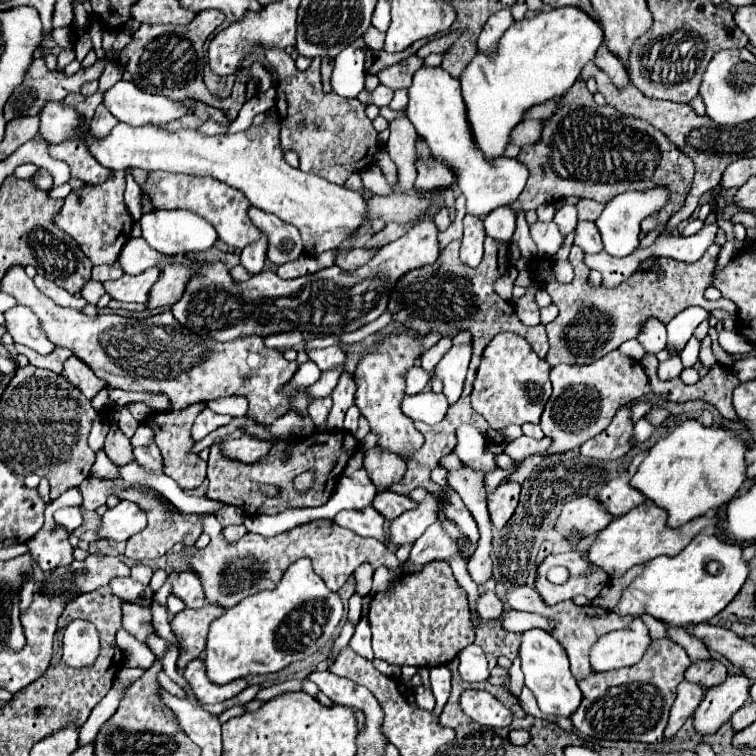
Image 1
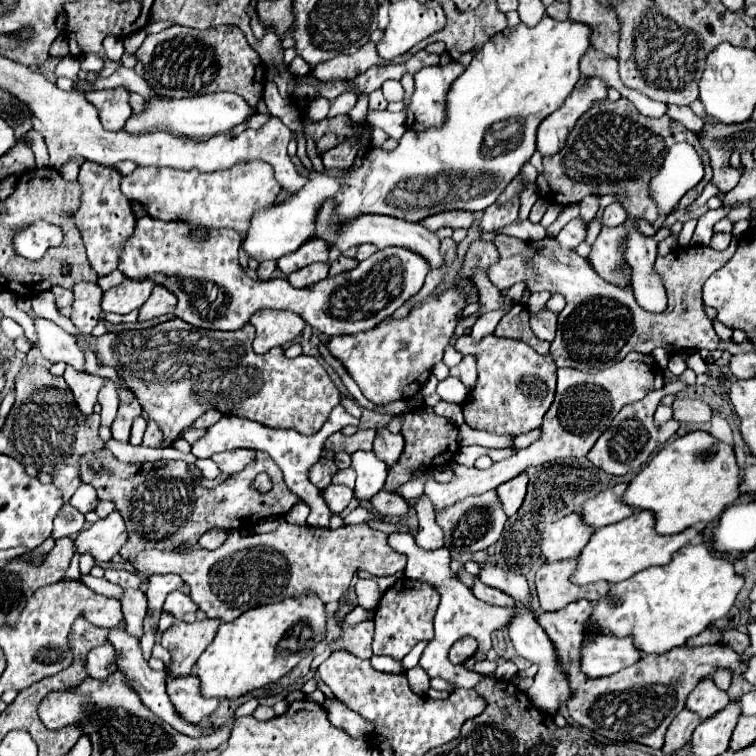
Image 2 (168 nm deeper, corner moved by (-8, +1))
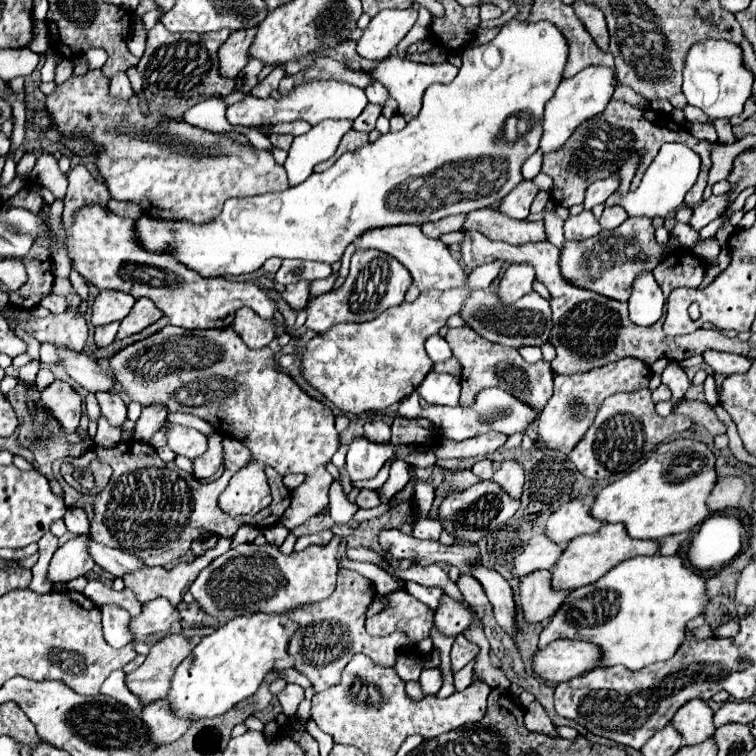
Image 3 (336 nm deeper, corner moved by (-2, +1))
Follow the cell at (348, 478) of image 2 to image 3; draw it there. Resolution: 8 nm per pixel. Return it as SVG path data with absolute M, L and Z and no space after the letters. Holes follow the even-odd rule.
M165 326L153 336L133 342L123 350L115 352L109 358L109 366L115 370L115 378L121 384L123 392L139 404L165 404L167 412L187 412L199 416L213 424L217 432L249 446L253 460L249 466L241 468L225 488L219 498L219 504L229 514L255 514L261 508L269 506L269 484L263 468L269 464L279 474L303 472L307 474L305 482L291 493L291 503L286 510L286 519L282 524L293 530L308 519L323 512L327 506L327 492L333 476L325 470L325 464L339 450L341 442L335 430L335 416L331 408L299 388L299 384L287 374L277 370L275 354L269 346L261 350L251 350L231 328L223 330L185 330L177 326Z

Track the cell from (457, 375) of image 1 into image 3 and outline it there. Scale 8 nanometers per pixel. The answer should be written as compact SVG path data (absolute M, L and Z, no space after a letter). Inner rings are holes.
M513 264L505 270L505 280L501 280L501 292L499 300L501 304L513 304L513 300L519 300L521 296L529 294L533 290L535 282L535 270L529 264Z

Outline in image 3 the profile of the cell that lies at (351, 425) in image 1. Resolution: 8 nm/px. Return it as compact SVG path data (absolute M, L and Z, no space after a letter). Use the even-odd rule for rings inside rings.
M173 426L169 430L169 448L181 456L195 460L195 456L203 456L207 448L207 436L185 426Z

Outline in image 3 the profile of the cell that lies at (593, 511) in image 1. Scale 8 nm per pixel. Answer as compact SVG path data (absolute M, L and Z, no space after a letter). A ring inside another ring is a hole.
M537 534L529 540L523 554L515 558L513 574L523 578L535 570L543 570L543 568L549 570L553 568L553 564L557 564L563 550L565 550L565 544L553 544L553 540L549 540L545 534Z

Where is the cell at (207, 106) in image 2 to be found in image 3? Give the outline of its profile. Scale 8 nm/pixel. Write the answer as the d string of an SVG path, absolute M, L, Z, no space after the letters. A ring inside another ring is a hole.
M311 80L311 82L299 84L291 94L283 94L279 100L273 100L273 98L261 100L255 96L245 96L245 100L227 108L227 122L231 126L261 126L261 124L307 120L311 126L315 126L325 118L355 120L365 106L367 106L365 90L357 86L349 86L337 80Z

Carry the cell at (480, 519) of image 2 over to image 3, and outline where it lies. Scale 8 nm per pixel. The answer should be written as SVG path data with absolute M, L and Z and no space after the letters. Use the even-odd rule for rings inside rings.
M483 480L467 490L461 492L451 492L449 496L443 498L437 518L443 524L443 530L449 532L451 536L455 536L457 542L469 542L475 544L479 542L483 536L487 536L489 532L497 530L501 524L505 524L519 508L519 500L511 500L501 488L499 484L495 484L493 480Z

